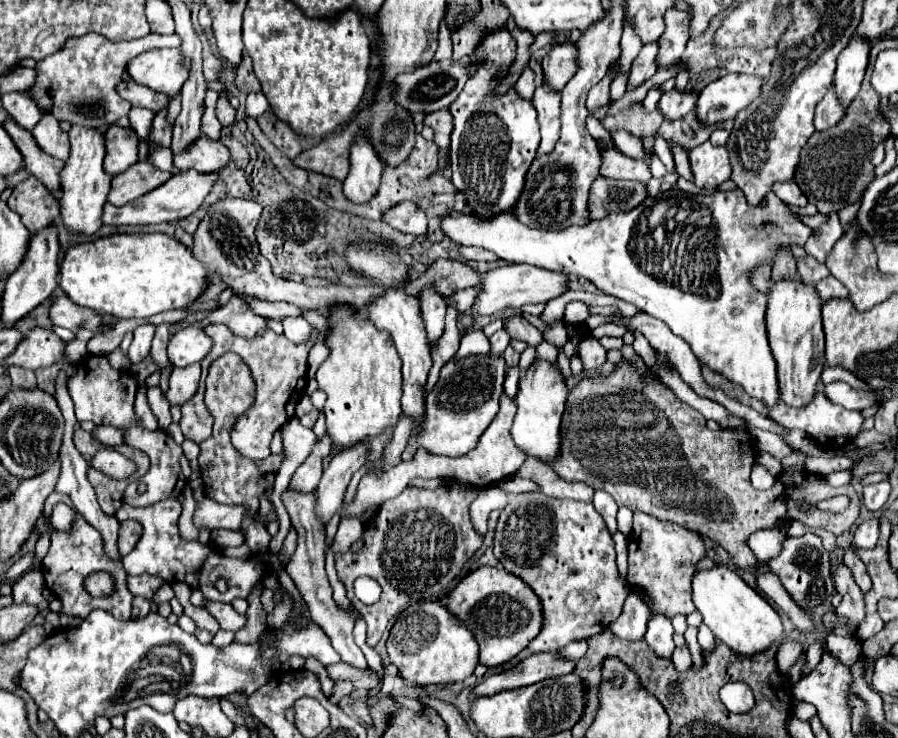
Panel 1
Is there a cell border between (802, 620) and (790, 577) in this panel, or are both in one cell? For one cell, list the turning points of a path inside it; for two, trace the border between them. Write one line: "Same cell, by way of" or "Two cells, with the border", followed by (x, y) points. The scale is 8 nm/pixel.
Two cells, with the border (765, 569), (773, 572), (780, 579), (780, 583), (790, 594), (790, 599), (793, 599), (794, 603), (802, 611), (809, 614)

